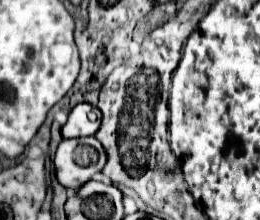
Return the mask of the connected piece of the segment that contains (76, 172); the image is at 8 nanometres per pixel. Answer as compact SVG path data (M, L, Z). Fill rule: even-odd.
M94 136L62 140L54 156L56 178L66 188L84 186L104 166L106 150Z

